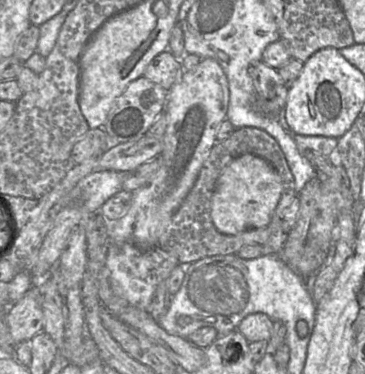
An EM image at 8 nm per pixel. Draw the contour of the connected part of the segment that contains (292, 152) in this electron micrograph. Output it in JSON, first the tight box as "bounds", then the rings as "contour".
{"bounds":[260,128,316,194],"contour":[[[260,128],[276,139],[282,149],[289,168],[293,174],[295,190],[299,194],[306,183],[316,176],[316,171],[305,154],[299,151],[294,140],[283,130],[270,130]]]}

